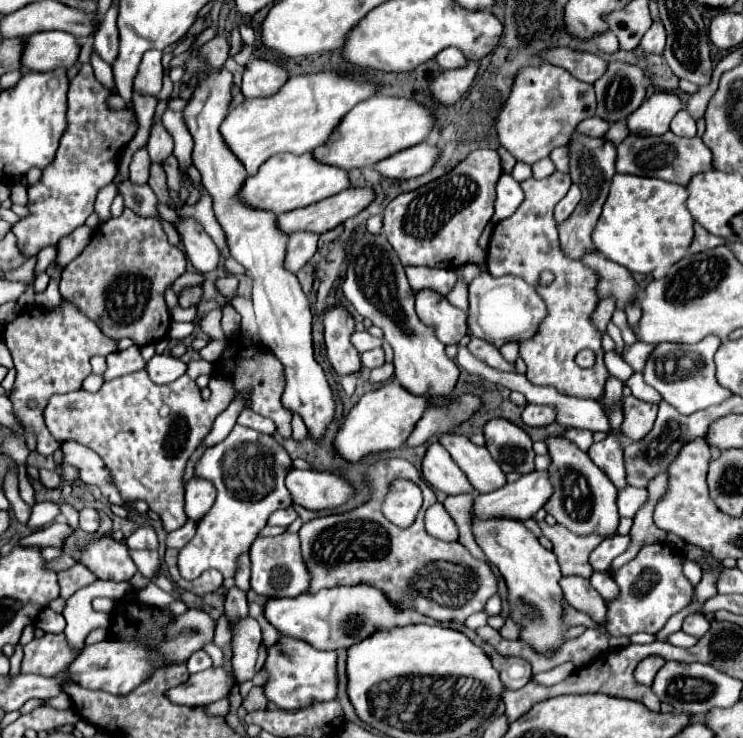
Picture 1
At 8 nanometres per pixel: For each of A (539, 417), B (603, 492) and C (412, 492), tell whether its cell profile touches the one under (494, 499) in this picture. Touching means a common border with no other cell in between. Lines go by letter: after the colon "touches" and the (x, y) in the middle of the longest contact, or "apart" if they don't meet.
A: apart
B: touches (551, 488)
C: apart

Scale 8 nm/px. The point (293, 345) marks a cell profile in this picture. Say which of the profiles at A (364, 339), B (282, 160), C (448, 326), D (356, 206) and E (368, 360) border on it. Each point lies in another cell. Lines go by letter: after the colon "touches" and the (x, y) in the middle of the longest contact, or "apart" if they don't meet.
A: apart
B: touches (250, 206)
C: apart
D: touches (279, 229)
E: apart

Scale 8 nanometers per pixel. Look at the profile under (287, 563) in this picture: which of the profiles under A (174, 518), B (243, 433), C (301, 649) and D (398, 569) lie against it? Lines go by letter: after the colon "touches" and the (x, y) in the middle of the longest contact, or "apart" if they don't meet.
A: apart
B: touches (252, 542)
C: apart
D: touches (304, 562)

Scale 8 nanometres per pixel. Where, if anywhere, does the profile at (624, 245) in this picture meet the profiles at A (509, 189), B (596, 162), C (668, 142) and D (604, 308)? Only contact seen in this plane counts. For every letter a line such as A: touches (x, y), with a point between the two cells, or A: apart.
A: apart
B: touches (601, 213)
C: touches (652, 177)
D: apart

